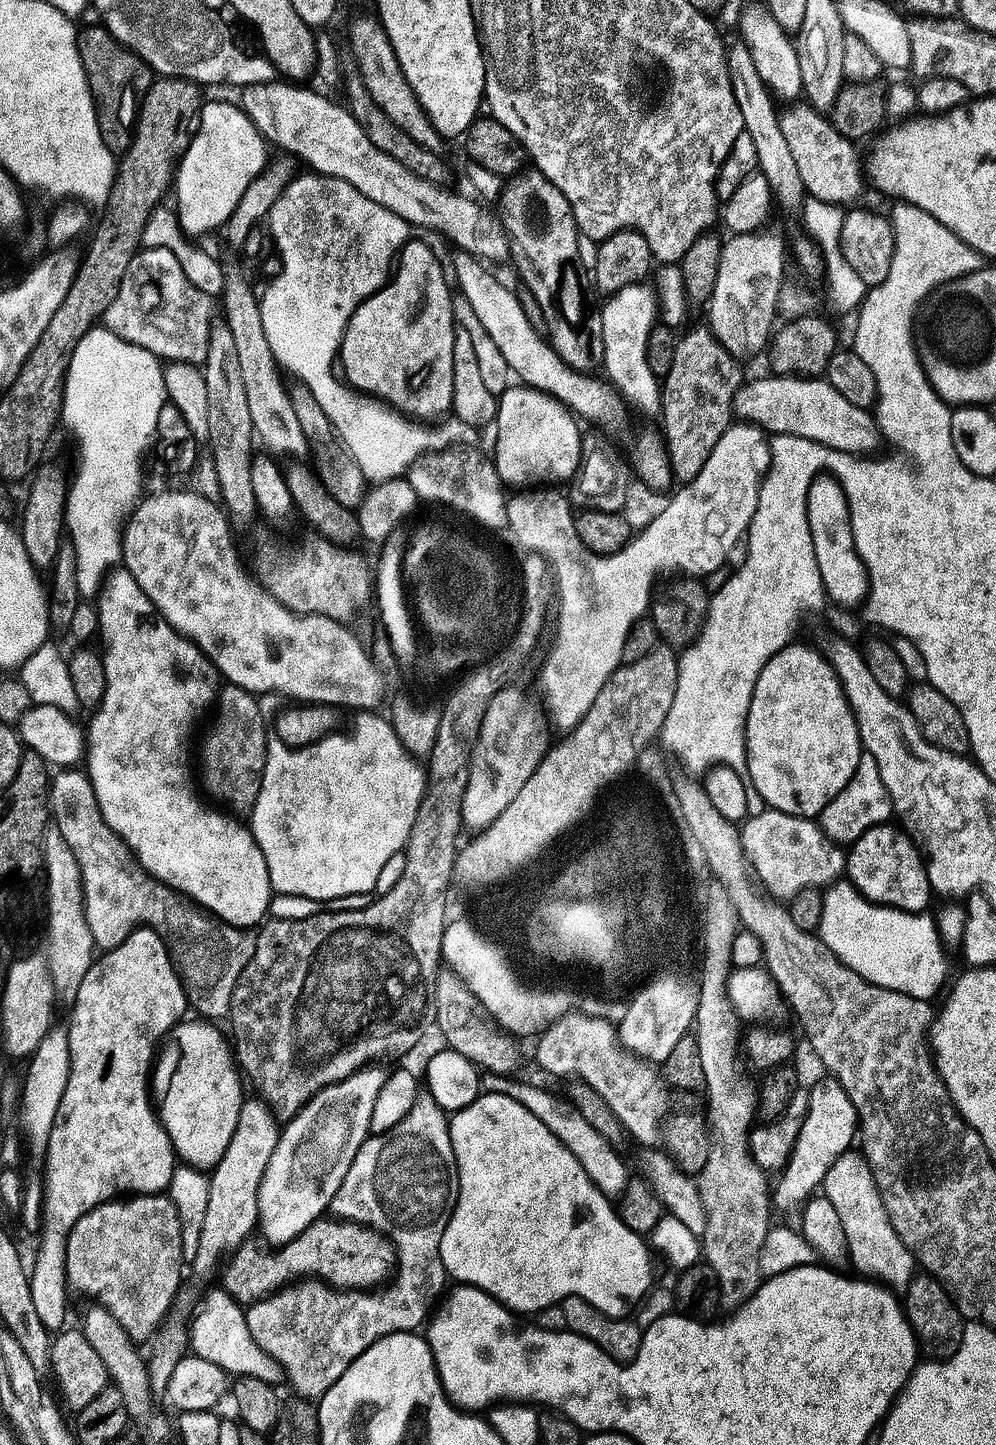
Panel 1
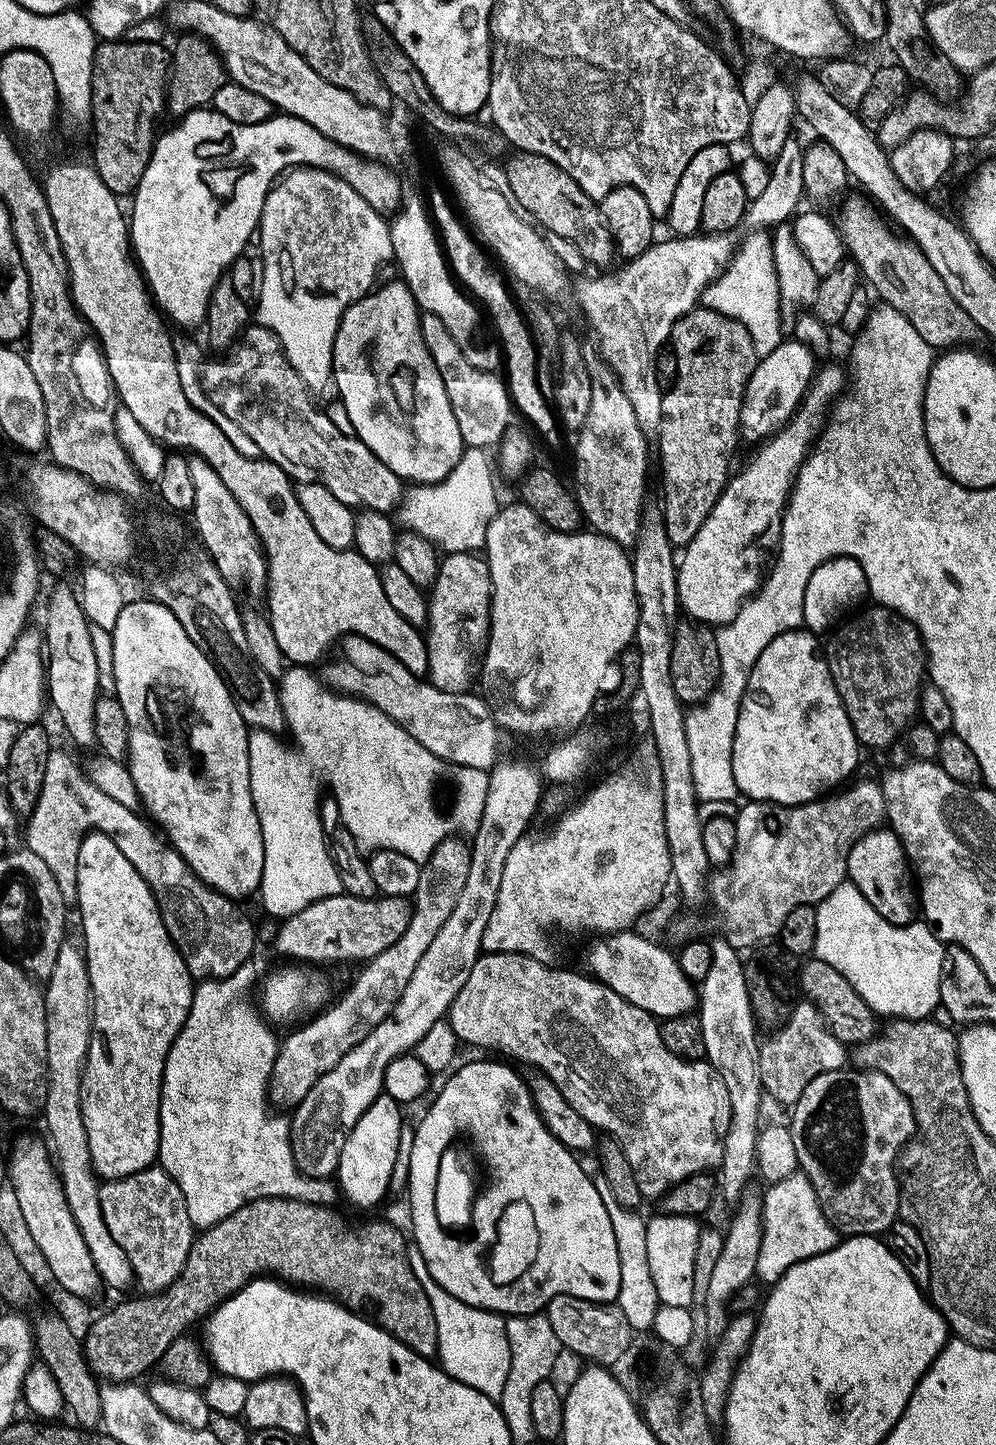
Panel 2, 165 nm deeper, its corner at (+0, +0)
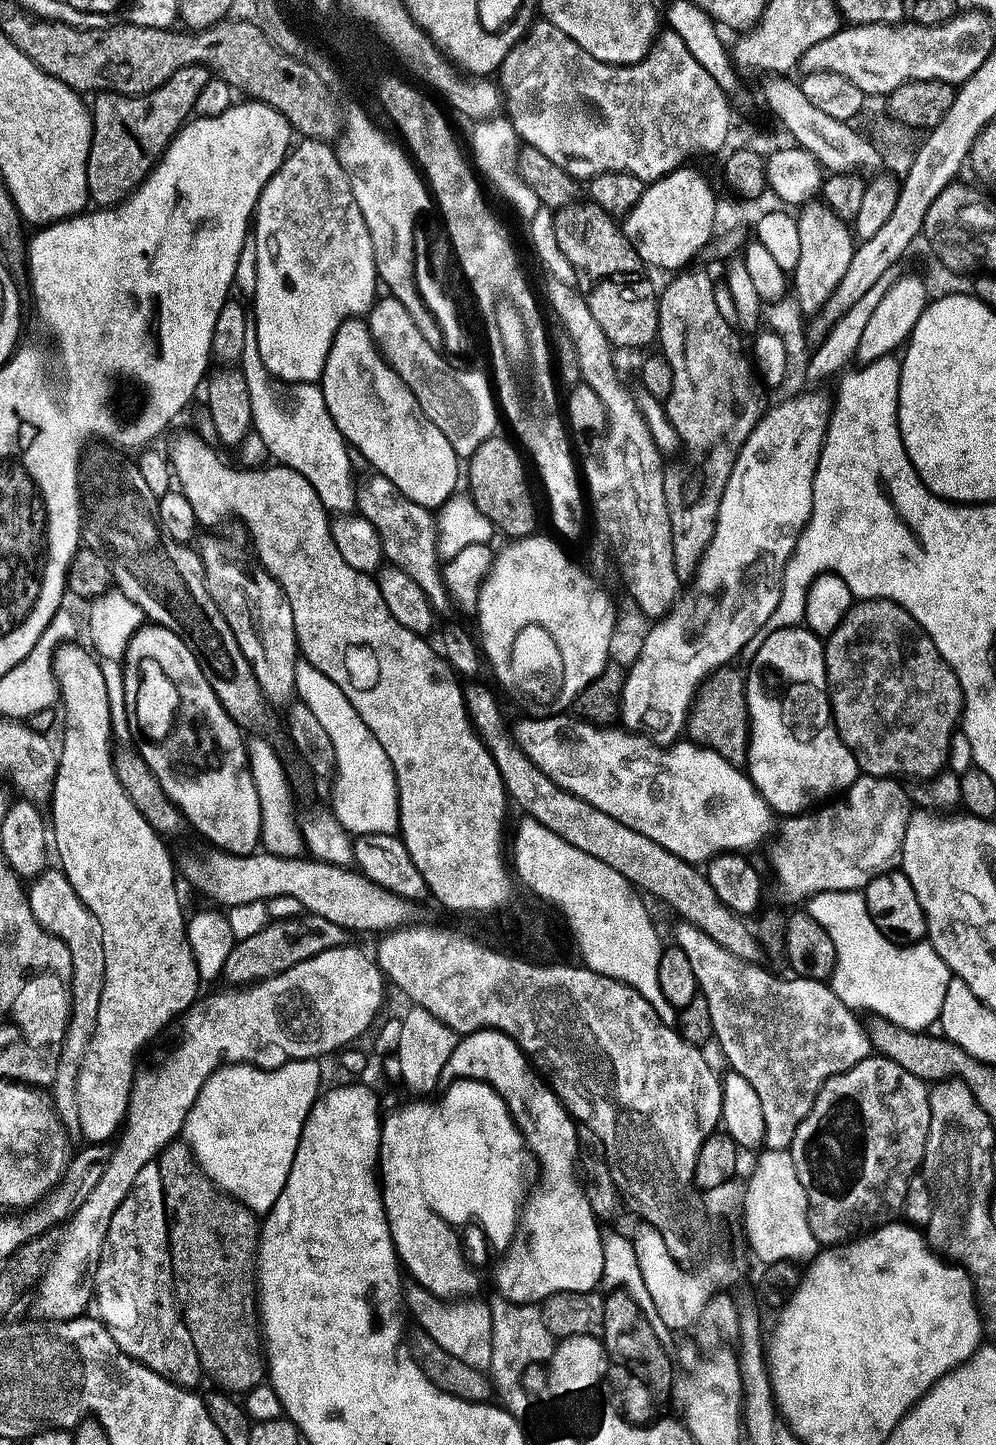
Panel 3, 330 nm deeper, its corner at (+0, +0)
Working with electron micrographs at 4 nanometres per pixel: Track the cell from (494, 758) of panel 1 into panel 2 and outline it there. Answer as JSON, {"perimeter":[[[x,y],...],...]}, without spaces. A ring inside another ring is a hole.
{"perimeter":[[[456,839],[444,840],[431,860],[423,865],[421,882],[414,897],[412,920],[399,942],[378,954],[378,958],[367,961],[363,967],[365,969],[344,1000],[338,1001],[336,1005],[333,1003],[311,1022],[297,1027],[293,1031],[297,1032],[288,1041],[285,1039],[281,1043],[270,1085],[270,1100],[277,1109],[295,1109],[310,1090],[317,1086],[320,1079],[334,1070],[355,1047],[365,1042],[372,1031],[391,1018],[392,1012],[410,985],[418,964],[425,957],[426,950],[433,945],[442,926],[449,921],[450,914],[454,913],[458,898],[469,881],[472,850],[467,843],[464,845]]]}

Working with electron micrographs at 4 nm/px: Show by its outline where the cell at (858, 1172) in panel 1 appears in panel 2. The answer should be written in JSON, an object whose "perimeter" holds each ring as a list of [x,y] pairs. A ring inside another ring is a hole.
{"perimeter":[[[794,1175],[767,1190],[769,1192],[763,1197],[764,1237],[756,1275],[765,1285],[774,1286],[794,1266],[834,1250],[841,1243],[842,1236],[837,1225],[824,1213],[824,1207],[818,1202],[818,1194],[807,1176]]]}

